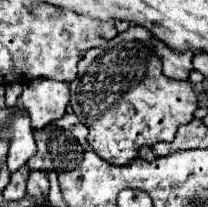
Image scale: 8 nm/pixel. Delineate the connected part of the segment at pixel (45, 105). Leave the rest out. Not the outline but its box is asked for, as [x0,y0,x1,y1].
[17,79,71,129]

